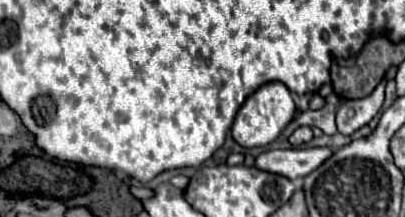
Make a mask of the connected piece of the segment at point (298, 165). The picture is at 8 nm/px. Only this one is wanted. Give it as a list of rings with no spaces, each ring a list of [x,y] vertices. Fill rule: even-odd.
[[[312,147],[312,149],[276,149],[276,151],[264,151],[256,157],[254,165],[260,171],[276,173],[288,179],[304,177],[316,167],[322,165],[330,157],[328,147]]]

